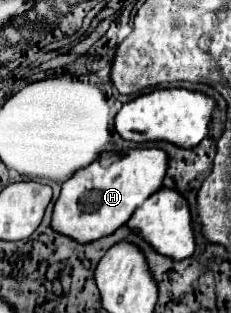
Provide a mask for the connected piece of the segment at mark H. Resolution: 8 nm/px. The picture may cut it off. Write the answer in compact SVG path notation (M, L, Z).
M155 147L129 149L117 155L107 167L103 165L103 159L105 155L67 179L61 185L61 195L53 207L51 229L79 245L103 239L125 225L133 211L161 187L167 171L167 153Z

